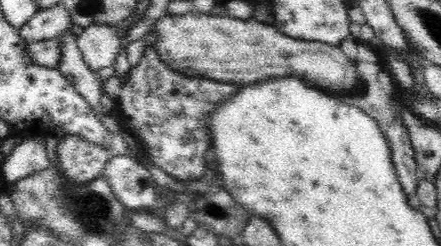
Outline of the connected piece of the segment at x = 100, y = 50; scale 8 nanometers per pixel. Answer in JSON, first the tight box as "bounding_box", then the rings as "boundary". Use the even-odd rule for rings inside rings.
{"bounding_box":[77,24,123,73],"boundary":[[[92,24],[77,37],[77,45],[84,61],[95,73],[98,69],[113,66],[118,56],[123,54],[122,40],[117,26]]]}

